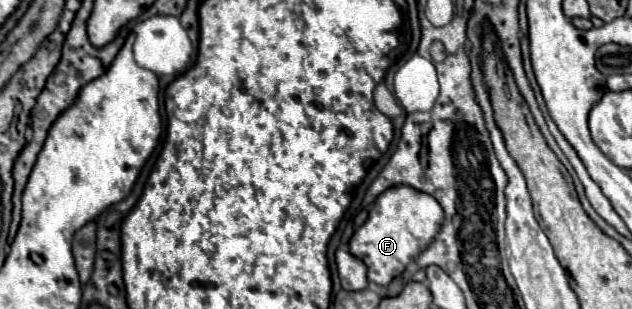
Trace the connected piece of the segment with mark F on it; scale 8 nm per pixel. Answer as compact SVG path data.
M412 187L386 189L374 203L366 223L352 235L350 253L362 259L368 267L368 279L380 287L386 287L396 275L400 275L410 259L428 247L436 237L444 219L444 211L432 195L420 193Z

